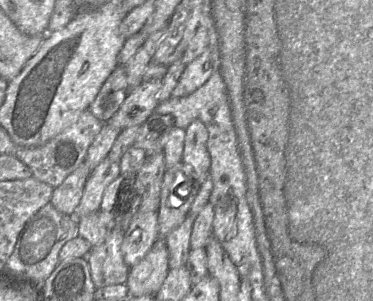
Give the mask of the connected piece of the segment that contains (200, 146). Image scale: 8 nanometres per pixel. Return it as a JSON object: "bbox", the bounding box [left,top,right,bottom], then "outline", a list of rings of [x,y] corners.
{"bbox":[183,120,211,185],"outline":[[[200,120],[186,129],[183,162],[189,166],[199,185],[210,179],[211,157],[207,149],[208,130]]]}

